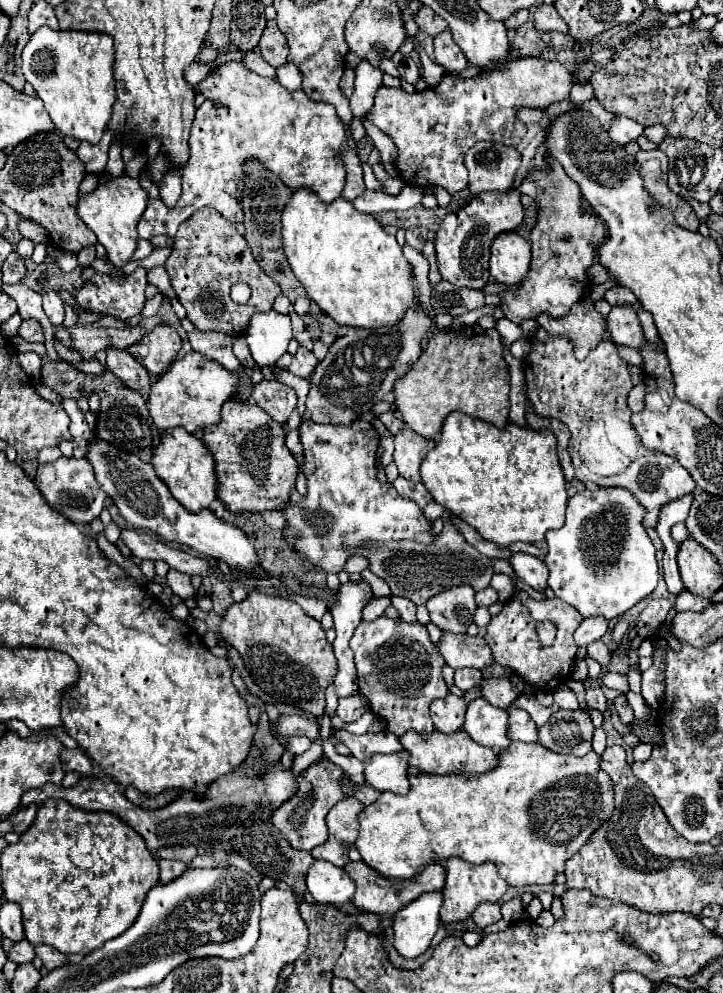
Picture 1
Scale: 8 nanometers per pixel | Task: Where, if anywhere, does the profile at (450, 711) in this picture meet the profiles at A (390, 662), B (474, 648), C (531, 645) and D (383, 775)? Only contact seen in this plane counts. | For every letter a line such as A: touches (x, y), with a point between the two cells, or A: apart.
A: touches (429, 710)
B: apart
C: apart
D: apart

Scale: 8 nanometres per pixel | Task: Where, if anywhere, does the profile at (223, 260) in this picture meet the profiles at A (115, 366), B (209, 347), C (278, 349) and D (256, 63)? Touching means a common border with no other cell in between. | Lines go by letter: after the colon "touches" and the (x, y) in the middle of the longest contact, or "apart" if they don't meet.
A: apart
B: touches (214, 330)
C: touches (251, 318)
D: apart

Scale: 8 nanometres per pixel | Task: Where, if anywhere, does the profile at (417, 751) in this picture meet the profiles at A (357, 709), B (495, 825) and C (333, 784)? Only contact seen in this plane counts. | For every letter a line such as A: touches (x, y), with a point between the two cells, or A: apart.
A: apart
B: touches (461, 771)
C: apart

